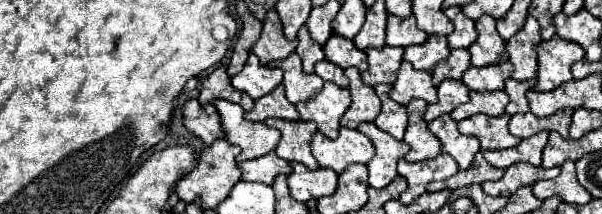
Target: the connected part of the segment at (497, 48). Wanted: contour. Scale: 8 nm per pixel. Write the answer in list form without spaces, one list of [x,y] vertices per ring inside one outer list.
[[[481,16],[481,20],[475,20],[477,24],[477,40],[469,46],[471,52],[471,64],[473,66],[487,66],[487,64],[497,64],[497,62],[507,62],[507,50],[505,42],[501,40],[495,20],[491,16]]]

